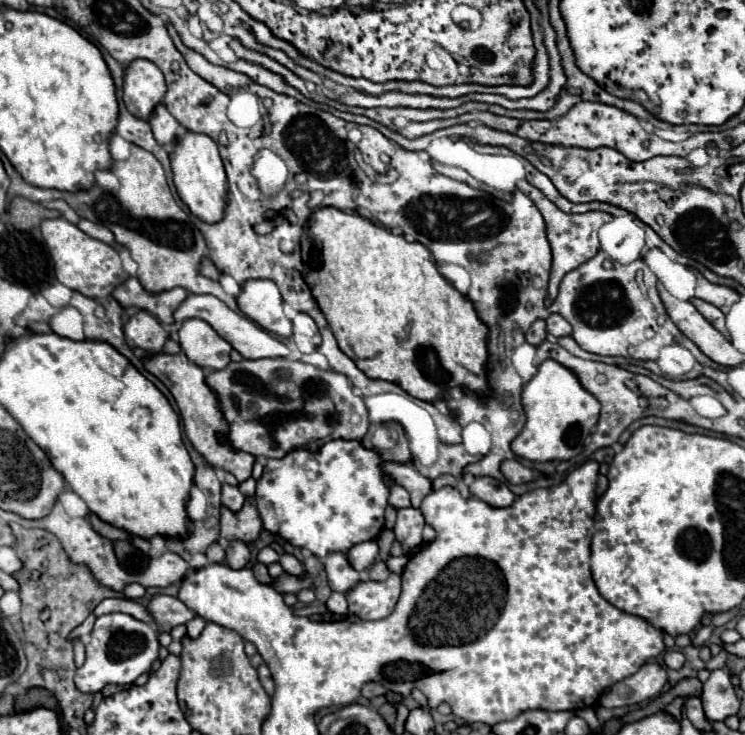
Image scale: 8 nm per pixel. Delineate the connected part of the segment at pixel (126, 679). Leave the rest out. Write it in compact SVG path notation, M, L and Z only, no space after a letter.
M125 613L101 615L91 631L91 641L85 645L87 659L75 673L75 685L83 693L99 693L109 683L133 683L139 675L151 669L157 659L157 633L149 623L137 621Z

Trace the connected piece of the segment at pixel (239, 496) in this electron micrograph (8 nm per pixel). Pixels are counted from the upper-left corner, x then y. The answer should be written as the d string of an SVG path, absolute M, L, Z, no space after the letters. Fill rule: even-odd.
M223 483L223 489L221 489L221 501L225 507L233 509L233 511L239 511L241 505L243 505L243 493L239 491L239 487L233 487L233 485L227 485Z

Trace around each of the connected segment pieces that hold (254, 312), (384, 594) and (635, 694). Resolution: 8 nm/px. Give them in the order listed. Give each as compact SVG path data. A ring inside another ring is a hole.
M247 281L245 285L241 285L237 305L249 319L253 319L265 331L281 337L291 337L291 323L283 313L283 299L273 281Z
M391 573L387 581L361 581L347 593L349 613L361 619L383 619L389 617L399 601L401 577Z
M645 663L635 675L619 681L601 697L603 707L625 707L657 697L667 683L667 673L657 663Z

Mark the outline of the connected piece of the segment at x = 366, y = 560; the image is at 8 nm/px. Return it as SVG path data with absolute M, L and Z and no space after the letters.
M363 541L363 543L357 543L353 545L349 551L347 551L347 559L349 559L349 565L355 569L355 571L365 571L369 569L375 559L377 559L377 543L375 541Z

